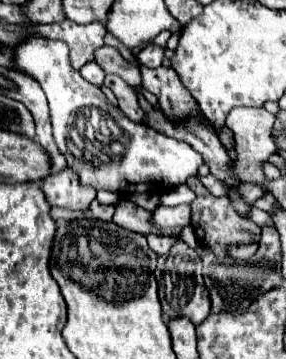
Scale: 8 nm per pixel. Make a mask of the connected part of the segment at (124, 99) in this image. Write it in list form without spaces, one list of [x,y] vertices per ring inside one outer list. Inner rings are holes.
[[[107,74],[103,85],[113,90],[115,98],[119,100],[121,112],[127,114],[129,120],[133,120],[133,122],[137,122],[137,124],[143,122],[143,116],[145,116],[145,114],[143,114],[143,110],[139,108],[139,104],[137,104],[137,94],[135,94],[135,90],[133,90],[129,84],[125,84],[125,82],[123,82],[119,76],[115,76],[115,74]]]

